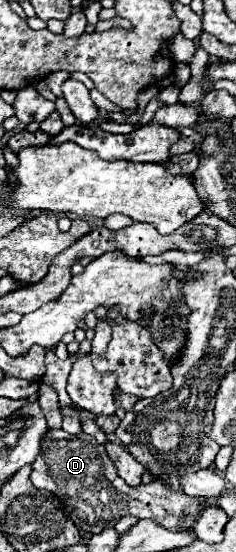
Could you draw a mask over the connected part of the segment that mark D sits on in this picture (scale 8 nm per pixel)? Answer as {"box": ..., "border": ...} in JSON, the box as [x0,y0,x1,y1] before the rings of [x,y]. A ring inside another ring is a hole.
{"box":[30,428,208,534],"border":[[[48,428],[46,438],[42,438],[40,456],[32,464],[30,480],[36,488],[58,494],[70,510],[70,518],[88,534],[98,534],[102,528],[114,526],[122,516],[136,516],[140,520],[154,518],[168,530],[190,530],[208,506],[202,498],[190,498],[184,492],[172,490],[162,478],[154,478],[150,484],[140,484],[138,488],[126,486],[126,482],[116,474],[116,466],[108,458],[104,446],[84,432],[72,436],[64,430]],[[48,452],[50,458],[42,458],[42,454]]]}

